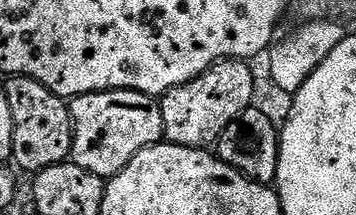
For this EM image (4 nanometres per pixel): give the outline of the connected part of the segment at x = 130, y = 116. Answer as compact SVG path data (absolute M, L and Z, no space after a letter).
M95 91L92 95L76 95L70 100L73 138L71 140L71 155L81 169L89 169L104 180L110 180L116 175L141 149L151 147L155 143L164 142L163 108L152 96L143 95L140 91Z

